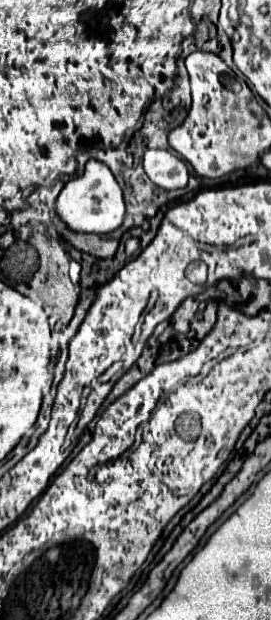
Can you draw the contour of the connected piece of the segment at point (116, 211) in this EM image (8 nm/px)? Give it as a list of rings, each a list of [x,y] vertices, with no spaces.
[[[96,159],[88,161],[84,175],[70,179],[56,199],[56,213],[60,221],[76,233],[110,233],[122,225],[124,211],[122,189],[118,187],[112,171]]]

